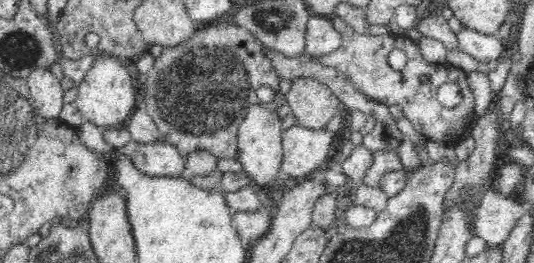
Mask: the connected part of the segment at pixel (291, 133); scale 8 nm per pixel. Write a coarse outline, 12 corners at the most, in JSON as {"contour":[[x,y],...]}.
{"contour":[[297,124],[282,131],[281,170],[299,179],[322,168],[334,135]]}

